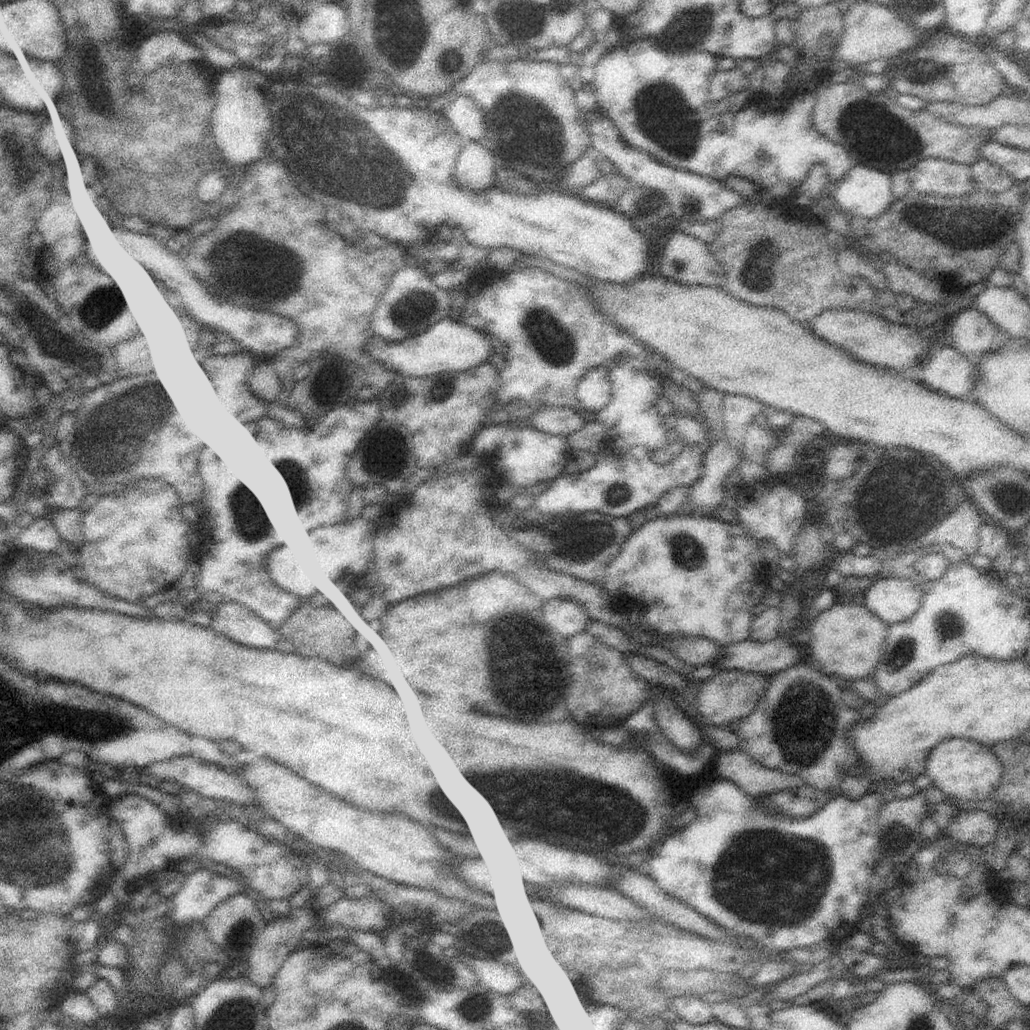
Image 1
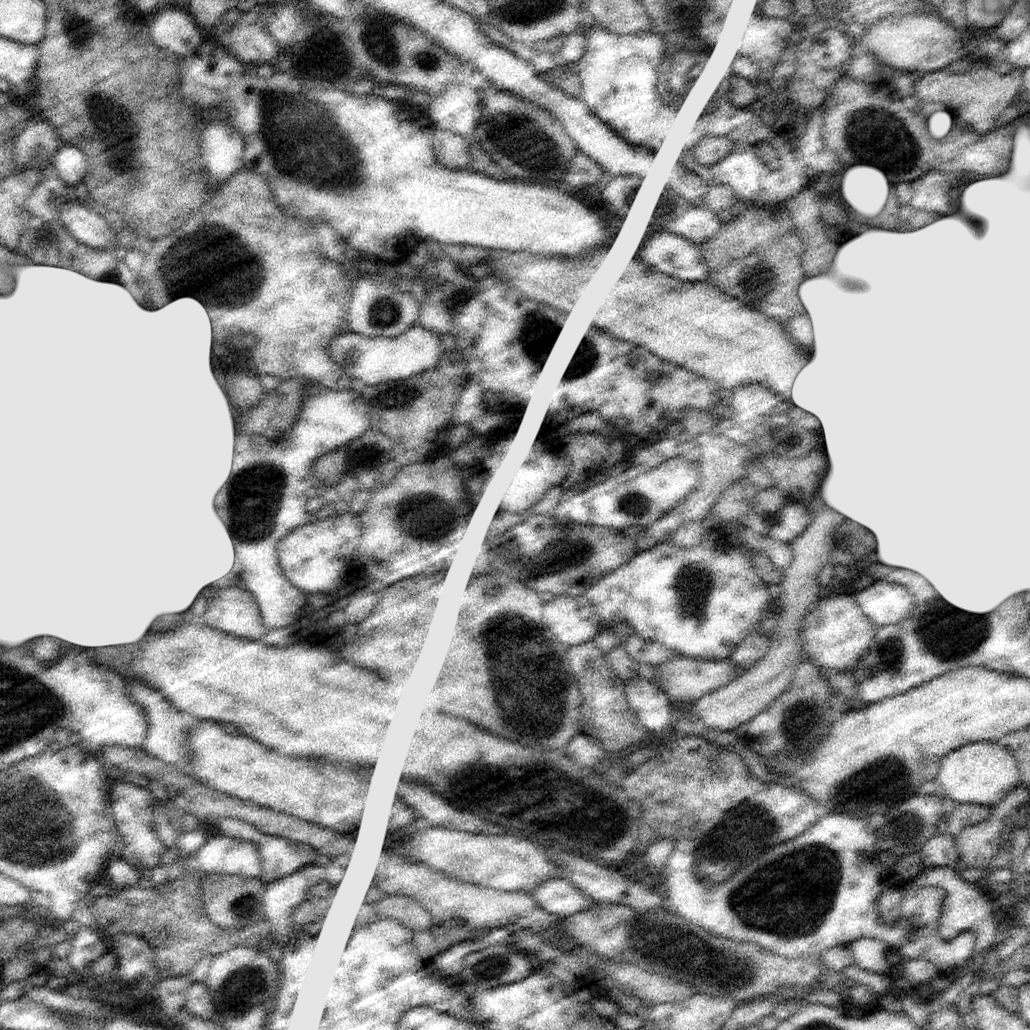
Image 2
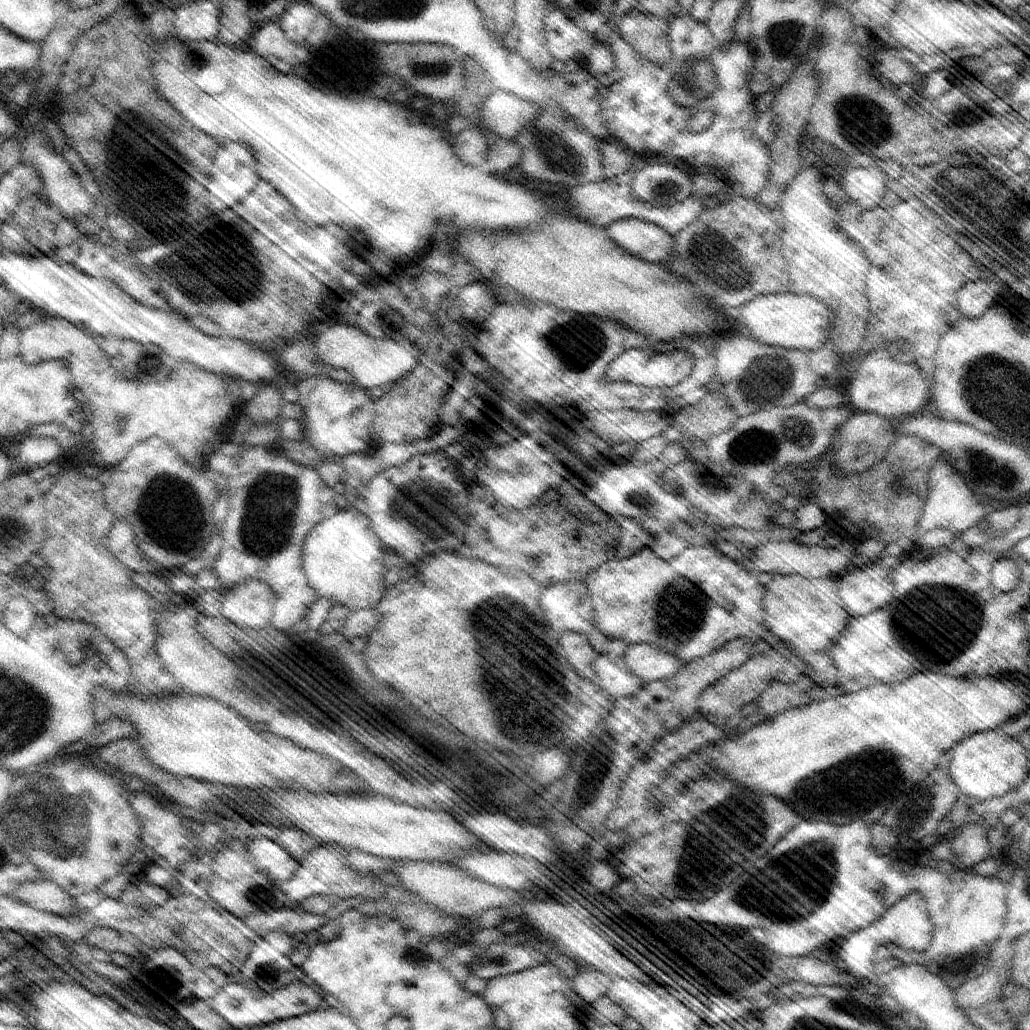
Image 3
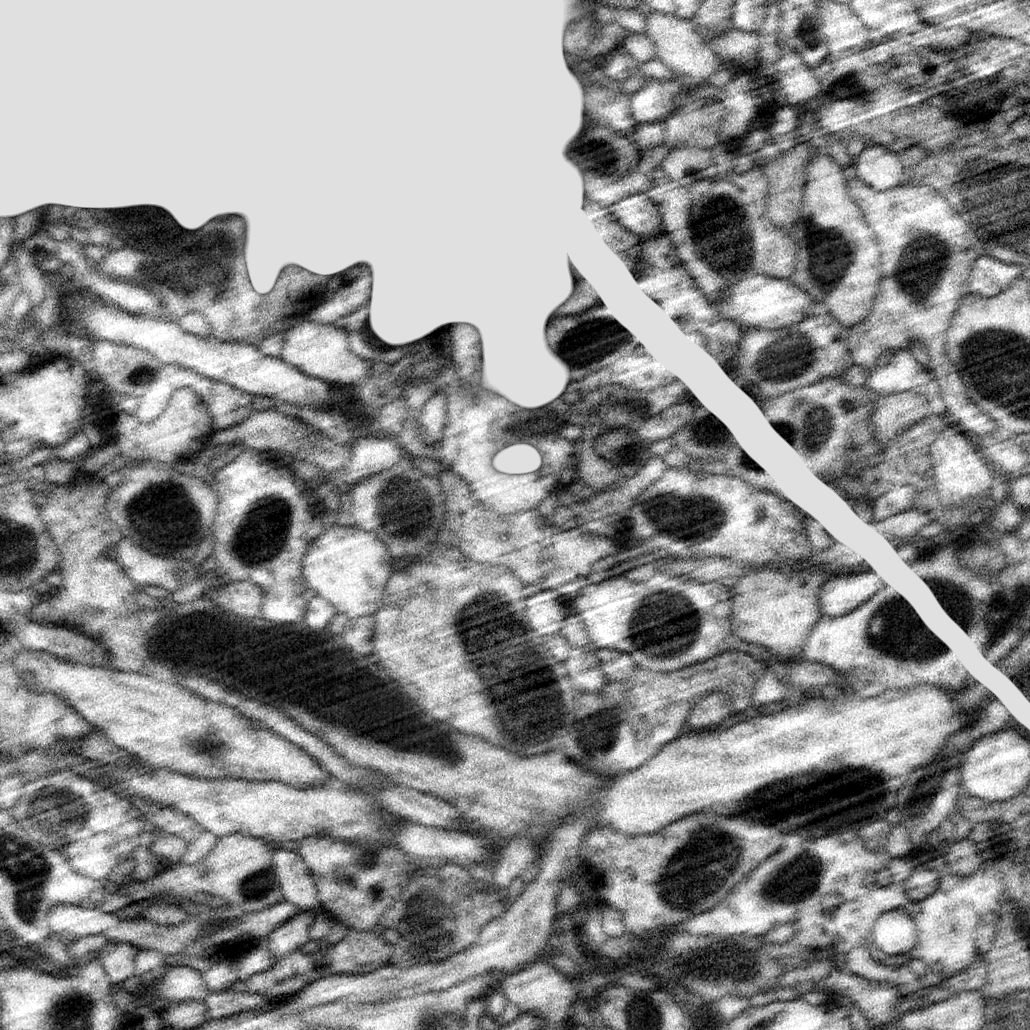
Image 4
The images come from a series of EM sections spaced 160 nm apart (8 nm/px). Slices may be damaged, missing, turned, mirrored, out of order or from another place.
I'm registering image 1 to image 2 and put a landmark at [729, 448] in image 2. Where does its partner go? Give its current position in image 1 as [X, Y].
[725, 439]

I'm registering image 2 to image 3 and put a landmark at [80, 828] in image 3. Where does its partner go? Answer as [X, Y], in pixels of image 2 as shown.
[64, 821]

